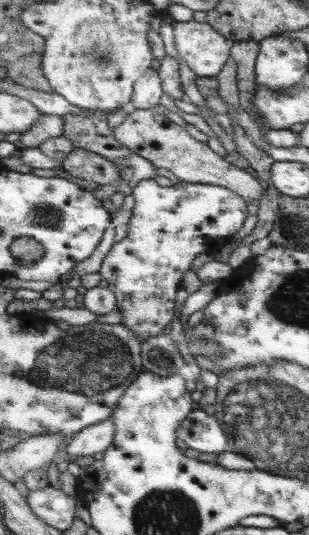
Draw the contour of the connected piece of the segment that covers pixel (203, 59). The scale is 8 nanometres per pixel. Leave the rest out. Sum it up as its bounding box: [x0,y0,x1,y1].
[174,22,230,77]

